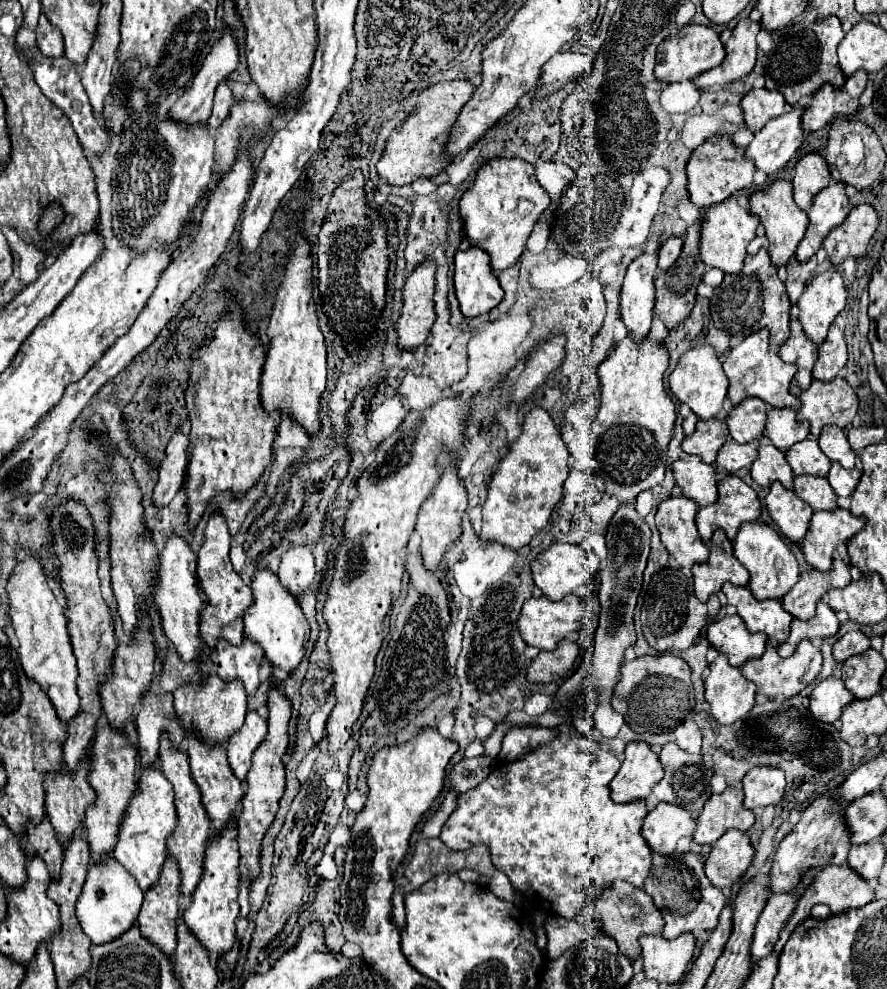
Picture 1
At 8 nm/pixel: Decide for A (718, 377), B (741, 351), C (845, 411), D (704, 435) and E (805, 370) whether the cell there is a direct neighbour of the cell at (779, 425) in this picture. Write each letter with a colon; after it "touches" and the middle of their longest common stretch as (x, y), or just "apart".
A: apart
B: touches (783, 407)
C: touches (802, 421)
D: apart
E: apart

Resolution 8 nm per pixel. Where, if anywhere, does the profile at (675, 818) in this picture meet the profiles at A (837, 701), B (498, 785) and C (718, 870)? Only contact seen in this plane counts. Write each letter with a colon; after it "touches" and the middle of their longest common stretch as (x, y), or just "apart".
A: apart
B: touches (643, 835)
C: apart

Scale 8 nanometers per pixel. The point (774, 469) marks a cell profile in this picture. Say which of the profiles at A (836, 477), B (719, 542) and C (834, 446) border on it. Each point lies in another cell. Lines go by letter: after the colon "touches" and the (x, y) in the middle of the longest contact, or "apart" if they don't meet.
A: apart
B: apart
C: apart

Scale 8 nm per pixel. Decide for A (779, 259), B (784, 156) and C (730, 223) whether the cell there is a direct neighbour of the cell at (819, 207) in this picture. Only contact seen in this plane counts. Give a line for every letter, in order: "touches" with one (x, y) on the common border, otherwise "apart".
A: touches (804, 234)
B: apart
C: apart

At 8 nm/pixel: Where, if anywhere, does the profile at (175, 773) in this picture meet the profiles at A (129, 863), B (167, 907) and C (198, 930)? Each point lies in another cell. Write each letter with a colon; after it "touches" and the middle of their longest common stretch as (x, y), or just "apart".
A: touches (175, 810)
B: touches (179, 871)
C: touches (203, 865)

